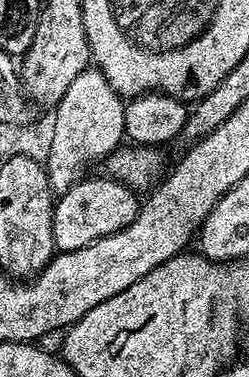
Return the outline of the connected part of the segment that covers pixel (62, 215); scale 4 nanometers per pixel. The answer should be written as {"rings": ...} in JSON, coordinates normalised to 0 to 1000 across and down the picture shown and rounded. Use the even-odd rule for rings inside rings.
{"rings":[[[345,469],[269,501],[213,554],[213,650],[233,668],[333,660],[542,586],[558,557],[554,509],[498,496],[470,475]]]}

